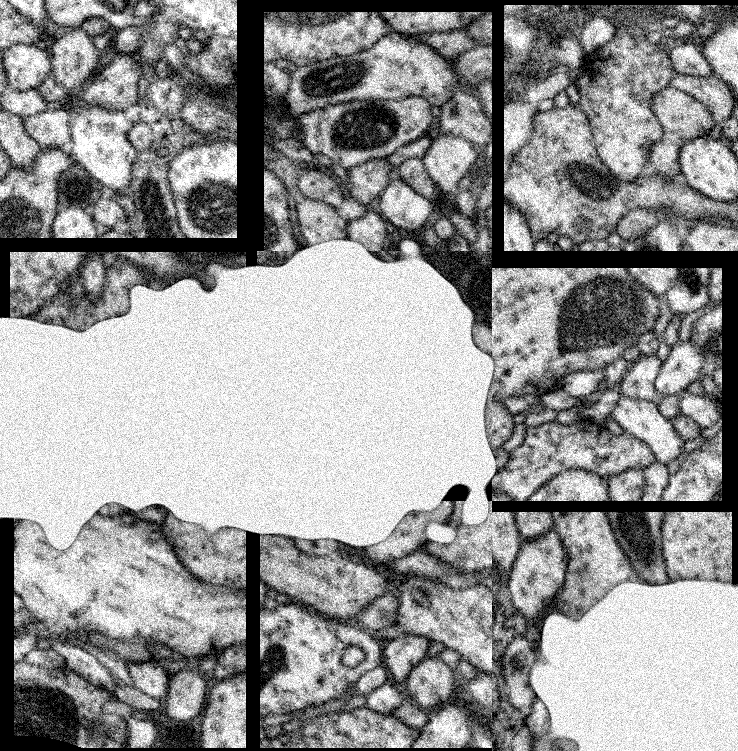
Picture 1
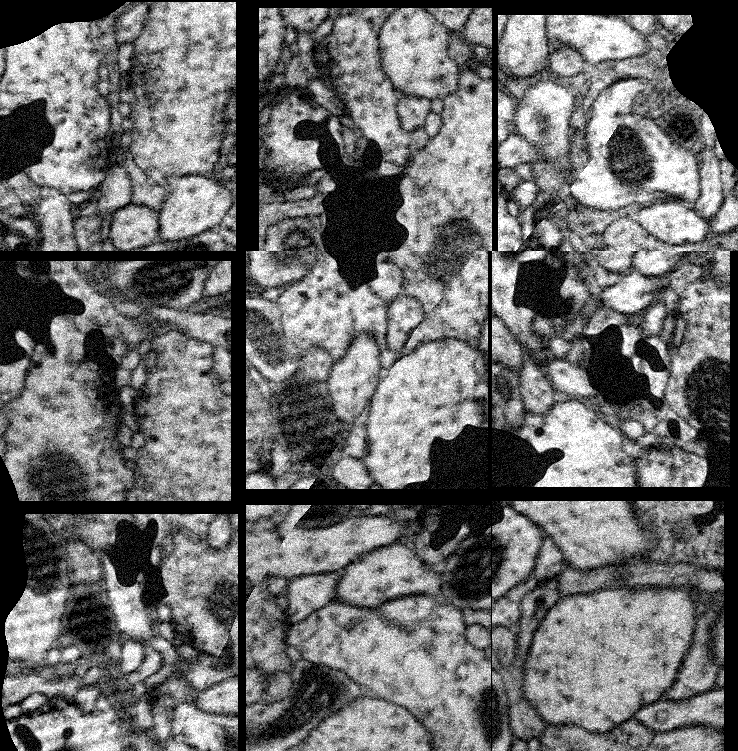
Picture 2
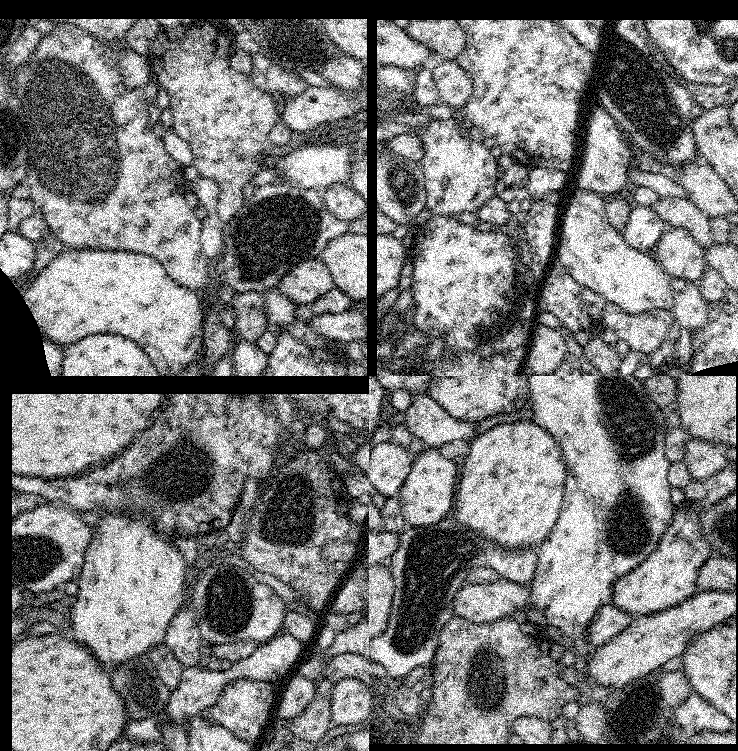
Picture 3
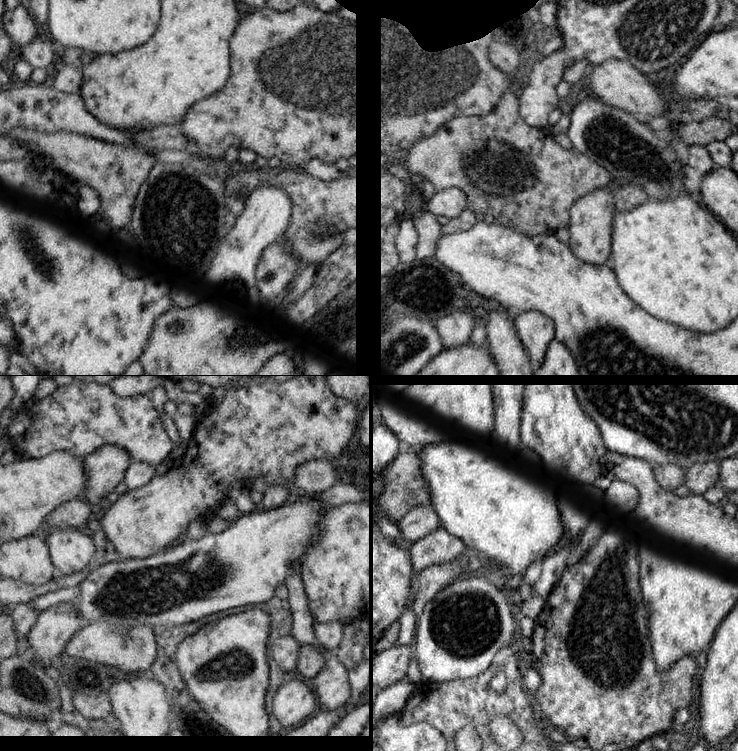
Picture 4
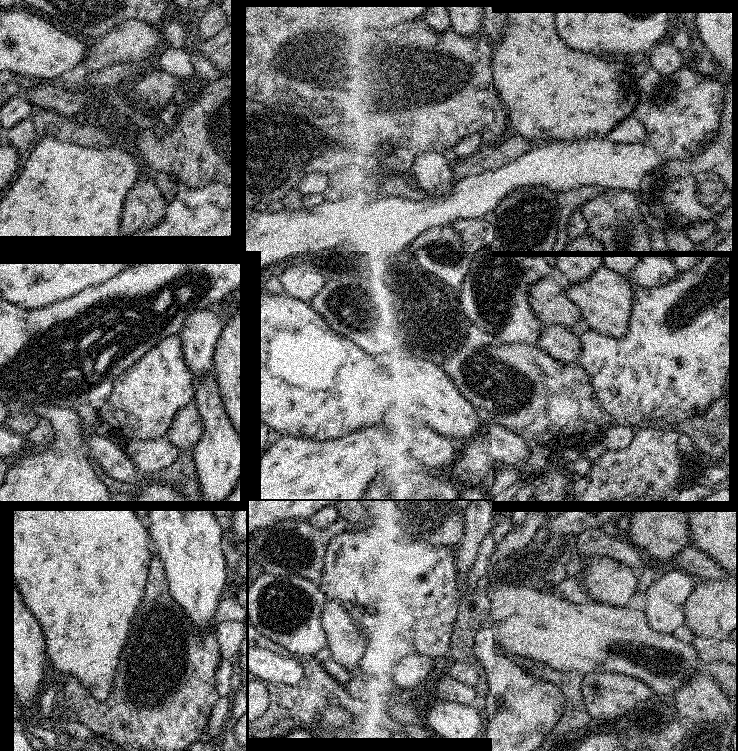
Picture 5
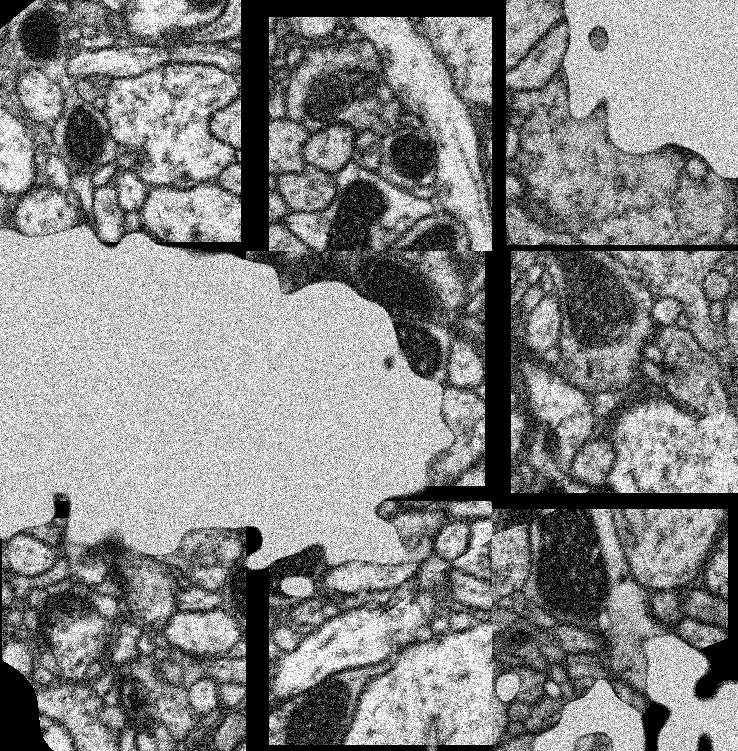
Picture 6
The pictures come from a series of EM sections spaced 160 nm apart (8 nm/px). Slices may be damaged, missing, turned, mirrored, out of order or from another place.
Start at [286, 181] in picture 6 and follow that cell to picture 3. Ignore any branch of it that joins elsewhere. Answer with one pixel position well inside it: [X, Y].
[344, 201]

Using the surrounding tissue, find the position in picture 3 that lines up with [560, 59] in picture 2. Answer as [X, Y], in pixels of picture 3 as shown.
[700, 133]

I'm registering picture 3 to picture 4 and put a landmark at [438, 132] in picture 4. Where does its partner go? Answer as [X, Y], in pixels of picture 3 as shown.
[111, 56]

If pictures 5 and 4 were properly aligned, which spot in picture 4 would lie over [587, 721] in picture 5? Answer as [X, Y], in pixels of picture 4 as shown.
[151, 676]

